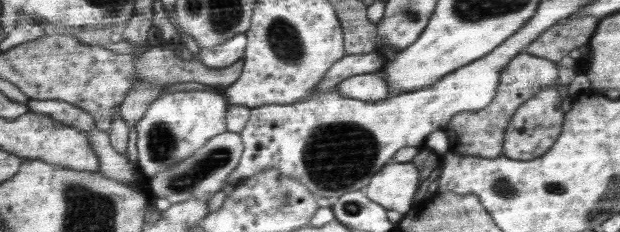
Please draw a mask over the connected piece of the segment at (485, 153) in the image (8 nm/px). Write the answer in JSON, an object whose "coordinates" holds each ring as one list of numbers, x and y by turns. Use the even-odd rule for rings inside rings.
{"coordinates":[[526,51,516,54,514,58,510,59,510,64,502,70,500,84,496,88,496,96,492,102,484,106,482,110,456,114,444,126,443,130,450,143,449,151,490,158,502,155,504,131,506,131,506,125,514,115,514,111,530,97,534,97,540,89,555,84,558,72,559,68,553,60,534,56]]}

